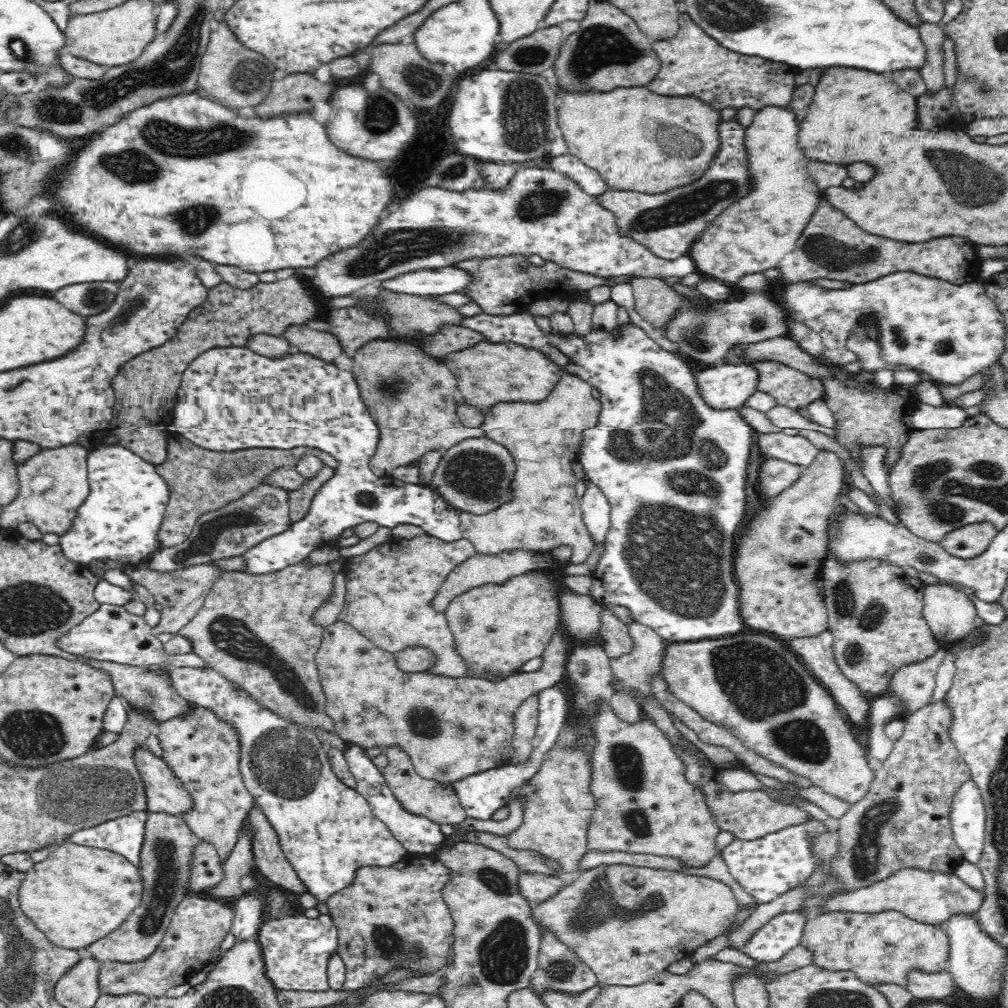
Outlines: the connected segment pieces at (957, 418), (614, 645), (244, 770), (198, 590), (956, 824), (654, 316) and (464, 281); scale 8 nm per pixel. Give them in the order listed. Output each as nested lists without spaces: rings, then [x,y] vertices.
[[[918,401],[911,422],[918,430],[956,429],[962,427],[968,417],[967,410],[955,405],[934,408]]]
[[[601,604],[599,617],[600,641],[609,659],[621,657],[633,648],[634,641],[630,636],[628,625],[614,611]]]
[[[169,666],[167,669],[173,689],[184,700],[198,708],[211,710],[219,720],[227,722],[236,731],[240,741],[239,767],[245,787],[277,832],[281,849],[295,868],[298,879],[308,894],[316,898],[318,904],[315,908],[320,915],[329,915],[326,900],[352,884],[360,868],[393,866],[408,856],[407,850],[394,839],[388,827],[372,816],[364,797],[356,789],[342,784],[334,774],[327,752],[314,731],[267,709],[253,699],[248,691],[226,680],[212,667]]]
[[[141,563],[139,565],[125,565],[124,571],[132,581],[146,587],[154,597],[156,604],[160,606],[161,619],[152,630],[152,633],[158,636],[163,632],[177,634],[198,612],[198,608],[202,606],[204,599],[208,596],[212,584],[220,578],[220,574],[225,570],[214,563],[204,563],[182,568],[182,570],[174,570],[174,572],[157,572],[157,570],[150,570],[147,565]]]
[[[968,780],[956,790],[954,800],[952,800],[952,810],[950,810],[950,823],[952,823],[952,835],[958,848],[962,850],[962,859],[966,862],[977,864],[983,856],[985,846],[985,804],[979,788],[973,780]]]
[[[633,277],[631,285],[634,310],[658,331],[666,328],[678,308],[686,308],[683,296],[661,278]]]
[[[450,267],[407,272],[381,282],[378,288],[414,296],[444,296],[460,292],[471,281],[471,274],[465,270]]]

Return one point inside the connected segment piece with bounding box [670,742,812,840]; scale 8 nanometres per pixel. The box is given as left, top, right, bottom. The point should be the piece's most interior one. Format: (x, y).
(747, 815)

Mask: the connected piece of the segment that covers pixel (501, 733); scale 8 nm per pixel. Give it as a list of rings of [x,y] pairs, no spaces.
[[[338,619],[324,627],[322,643],[316,653],[316,666],[326,699],[326,712],[334,721],[335,732],[342,740],[356,743],[364,749],[398,745],[408,753],[421,777],[452,784],[467,776],[505,765],[505,754],[512,748],[510,740],[516,710],[531,694],[550,688],[564,678],[570,648],[572,642],[563,634],[560,623],[542,654],[540,669],[535,672],[518,673],[501,681],[470,676],[456,678],[427,671],[402,672],[397,667],[394,654],[376,647],[352,625]]]

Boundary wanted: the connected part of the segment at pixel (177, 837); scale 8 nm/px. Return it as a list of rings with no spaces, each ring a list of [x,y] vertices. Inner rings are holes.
[[[147,809],[146,813],[148,820],[145,824],[139,865],[140,875],[144,880],[142,902],[114,932],[87,946],[90,956],[100,963],[106,963],[108,960],[114,962],[146,960],[162,942],[180,901],[191,893],[188,885],[190,864],[192,852],[196,844],[200,844],[200,839],[190,830],[182,816],[149,812]]]

